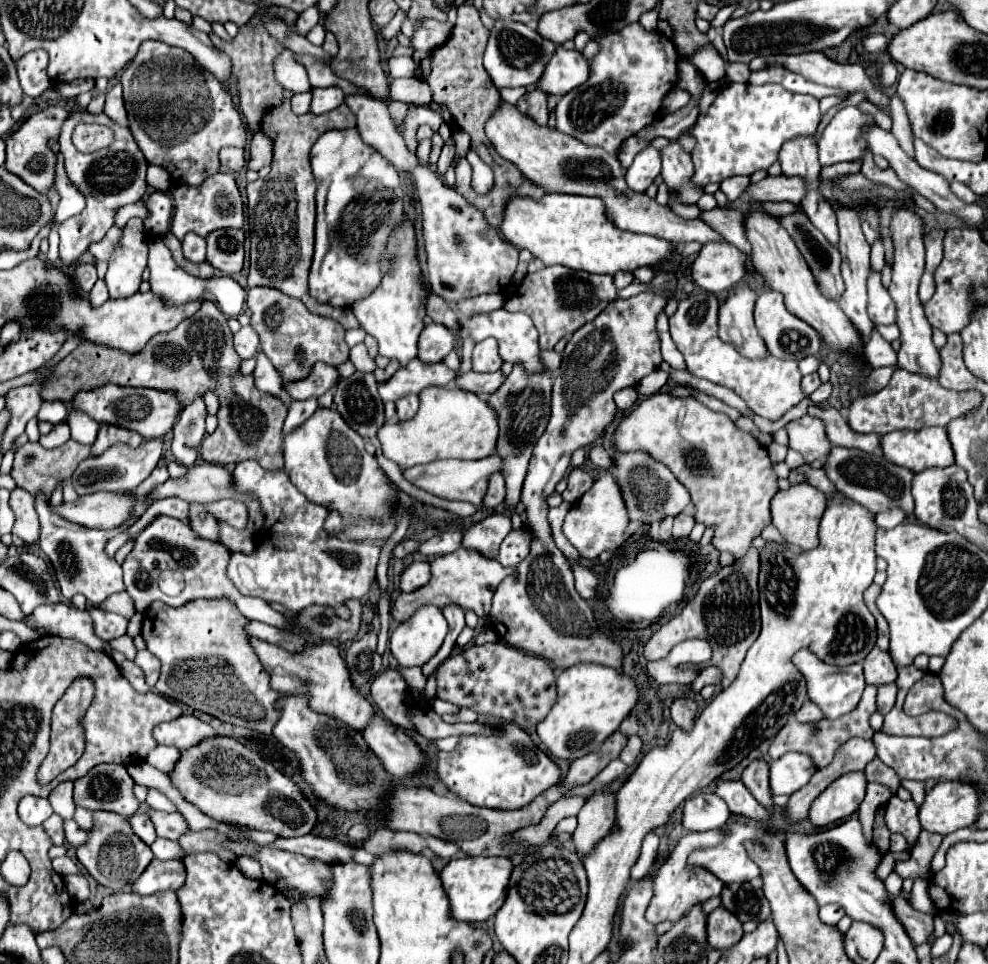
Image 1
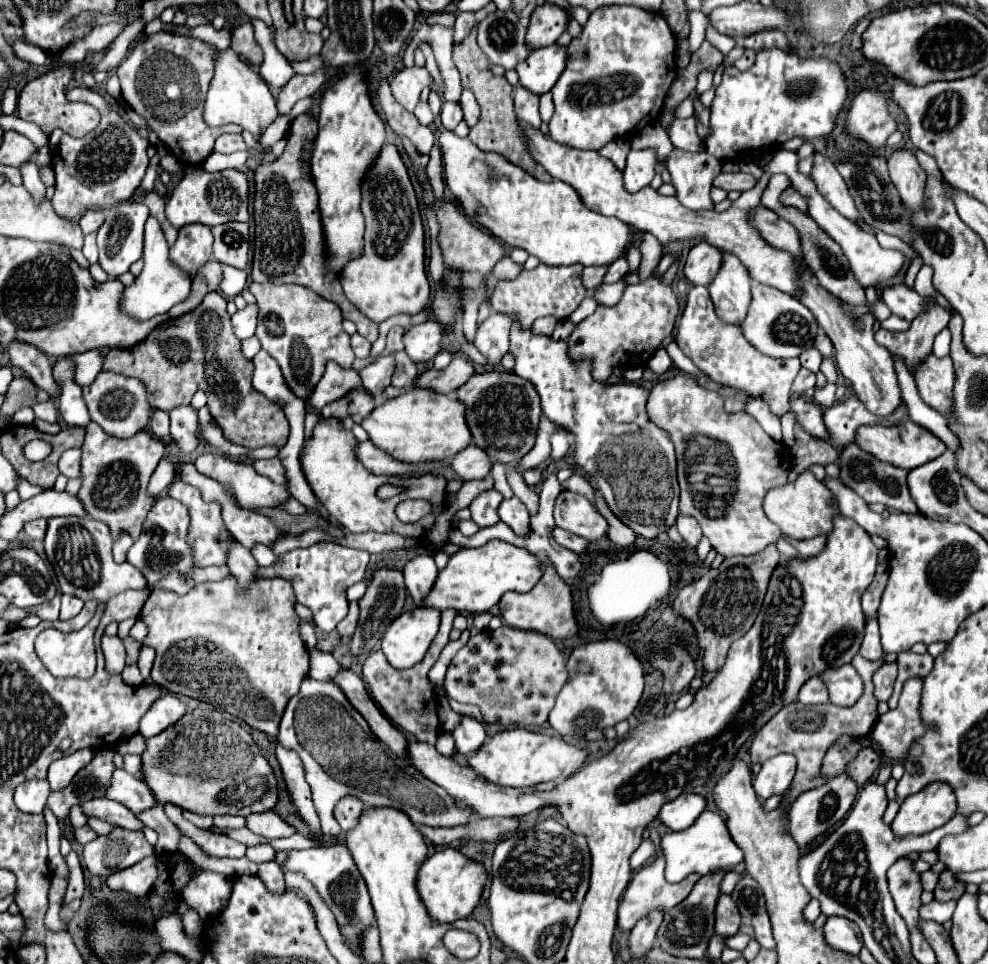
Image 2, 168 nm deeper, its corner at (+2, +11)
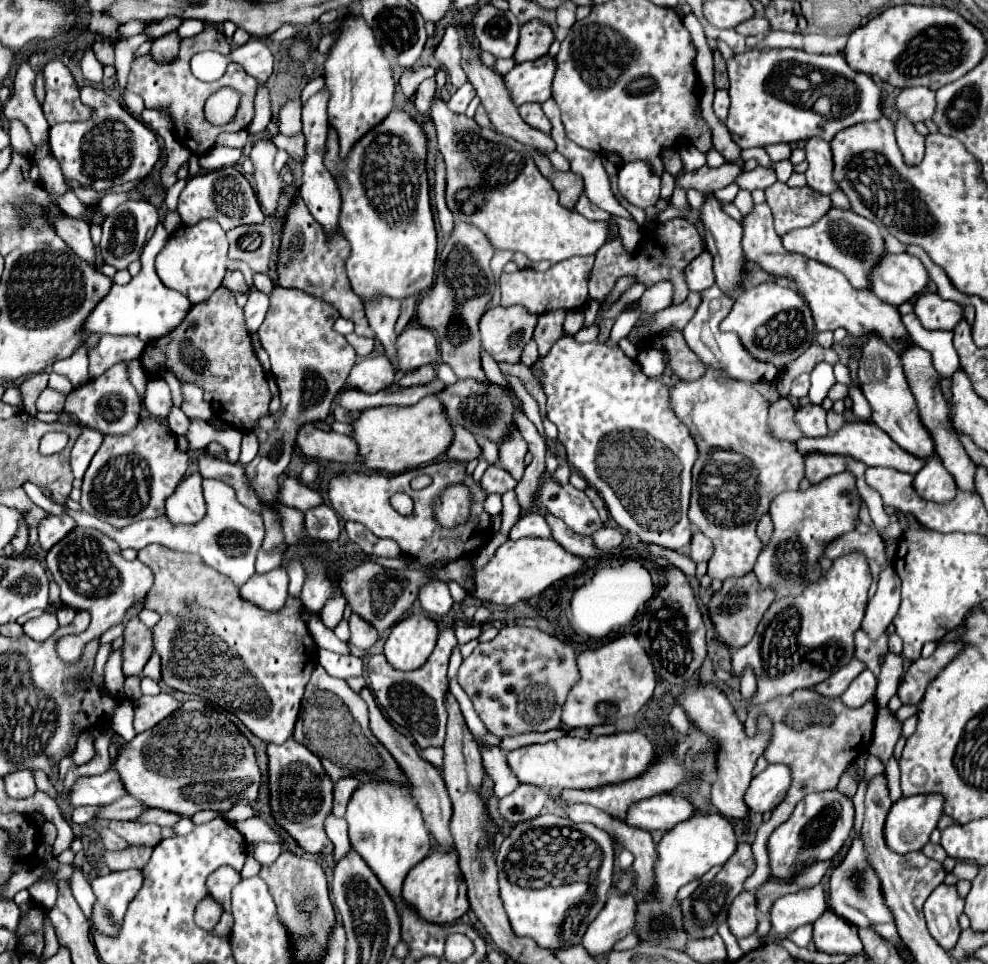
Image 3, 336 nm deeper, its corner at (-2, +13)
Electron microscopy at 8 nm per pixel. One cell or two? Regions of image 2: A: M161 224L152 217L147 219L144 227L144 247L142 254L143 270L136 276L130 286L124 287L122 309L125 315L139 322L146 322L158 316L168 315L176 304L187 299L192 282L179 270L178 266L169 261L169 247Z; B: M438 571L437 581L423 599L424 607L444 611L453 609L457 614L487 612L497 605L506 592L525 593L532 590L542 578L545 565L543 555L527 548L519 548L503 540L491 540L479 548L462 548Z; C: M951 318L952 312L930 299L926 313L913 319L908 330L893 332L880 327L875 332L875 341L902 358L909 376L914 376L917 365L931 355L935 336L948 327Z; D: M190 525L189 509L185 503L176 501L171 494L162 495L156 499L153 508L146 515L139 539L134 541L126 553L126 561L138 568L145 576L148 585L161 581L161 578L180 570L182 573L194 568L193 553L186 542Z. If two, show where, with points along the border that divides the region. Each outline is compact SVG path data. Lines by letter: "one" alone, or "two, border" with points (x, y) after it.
A: one
B: one
C: one
D: one

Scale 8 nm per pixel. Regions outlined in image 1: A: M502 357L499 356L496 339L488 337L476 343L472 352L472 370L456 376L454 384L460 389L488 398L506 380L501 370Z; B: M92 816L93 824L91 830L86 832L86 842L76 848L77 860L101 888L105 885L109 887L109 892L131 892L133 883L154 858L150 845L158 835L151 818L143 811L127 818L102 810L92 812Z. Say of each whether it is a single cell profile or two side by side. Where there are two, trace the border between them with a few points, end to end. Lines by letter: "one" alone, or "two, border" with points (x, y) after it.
A: two, border (471, 370), (477, 372), (500, 370)
B: two, border (127, 818), (126, 821), (131, 829), (149, 846)

